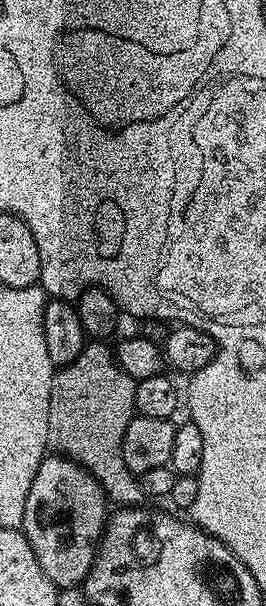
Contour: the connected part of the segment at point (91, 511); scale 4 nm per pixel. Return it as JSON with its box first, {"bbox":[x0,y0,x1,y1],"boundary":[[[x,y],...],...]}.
{"bbox":[21,455,109,590],"boundary":[[[62,455],[43,458],[37,475],[33,475],[33,487],[29,487],[29,499],[25,499],[25,515],[21,532],[27,536],[41,571],[58,590],[82,586],[95,562],[95,550],[99,548],[109,516],[109,498],[90,471]]]}

